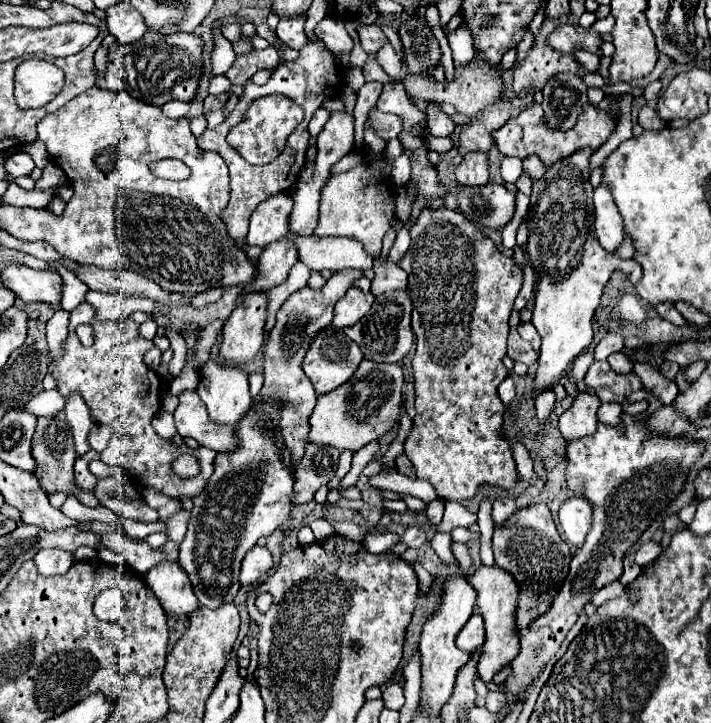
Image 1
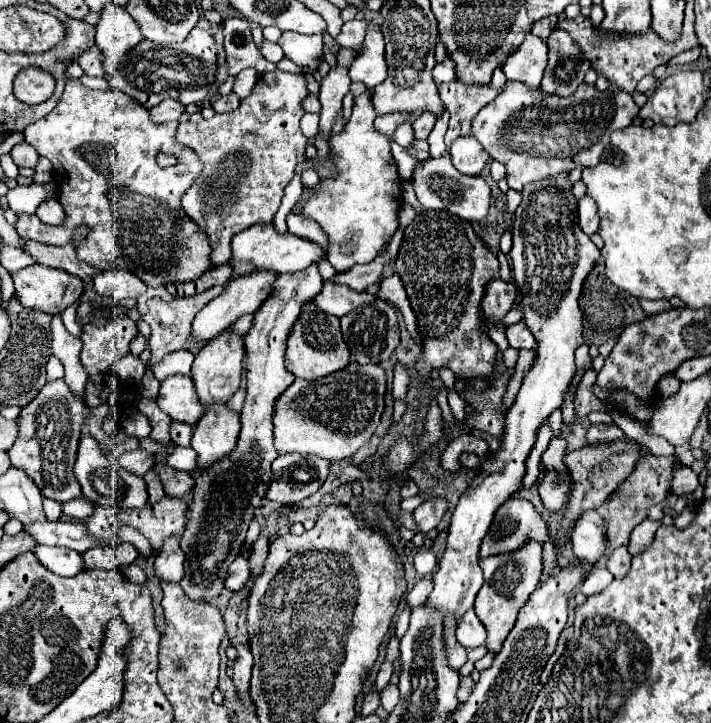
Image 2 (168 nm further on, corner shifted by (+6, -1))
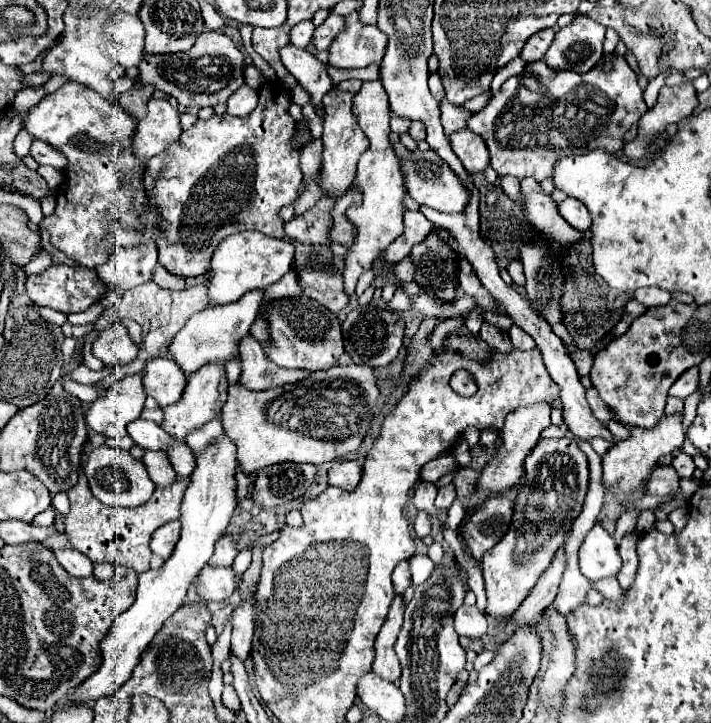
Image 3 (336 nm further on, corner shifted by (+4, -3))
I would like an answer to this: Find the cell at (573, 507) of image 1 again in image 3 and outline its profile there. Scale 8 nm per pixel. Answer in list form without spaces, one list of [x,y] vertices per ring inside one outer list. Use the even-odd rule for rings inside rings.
[[[595,525],[589,533],[599,533],[599,535],[587,537],[585,543],[581,545],[579,551],[581,573],[591,581],[615,577],[621,569],[621,557],[617,553],[613,537],[607,535],[607,531],[601,525]]]

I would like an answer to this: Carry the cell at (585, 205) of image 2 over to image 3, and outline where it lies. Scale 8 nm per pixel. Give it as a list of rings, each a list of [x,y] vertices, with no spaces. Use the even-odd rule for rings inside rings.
[[[567,197],[565,201],[557,203],[557,211],[577,231],[585,231],[591,227],[591,215],[589,215],[587,207],[583,207],[583,203],[579,203],[579,199]]]

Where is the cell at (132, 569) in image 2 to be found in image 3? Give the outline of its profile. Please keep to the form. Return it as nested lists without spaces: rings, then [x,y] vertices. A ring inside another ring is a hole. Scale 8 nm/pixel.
[[[223,435],[201,455],[197,455],[197,469],[191,477],[191,485],[187,487],[183,505],[181,505],[181,517],[179,517],[183,525],[181,539],[175,545],[173,555],[159,569],[155,571],[149,569],[139,575],[135,603],[117,617],[109,635],[101,641],[101,651],[103,651],[101,667],[75,689],[75,693],[71,695],[71,701],[93,703],[103,695],[115,693],[115,689],[121,687],[131,677],[131,671],[139,663],[143,649],[151,643],[151,639],[161,629],[161,625],[183,605],[187,587],[195,581],[197,573],[211,559],[213,545],[221,539],[237,507],[235,485],[237,485],[235,483],[235,445],[231,443],[231,439],[227,439],[227,435]]]

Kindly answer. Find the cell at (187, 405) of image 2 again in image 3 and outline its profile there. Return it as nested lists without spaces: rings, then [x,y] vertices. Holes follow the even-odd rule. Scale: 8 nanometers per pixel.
[[[153,357],[145,363],[143,371],[143,389],[149,397],[157,399],[161,407],[167,407],[171,403],[175,403],[175,399],[179,399],[181,391],[183,391],[183,385],[187,385],[187,377],[183,375],[183,371],[179,371],[179,367],[175,367],[175,361],[169,359],[169,357]]]

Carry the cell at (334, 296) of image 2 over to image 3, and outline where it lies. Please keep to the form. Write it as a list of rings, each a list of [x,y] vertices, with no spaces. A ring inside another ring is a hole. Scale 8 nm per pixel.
[[[285,237],[285,241],[295,247],[295,257],[293,257],[291,269],[297,275],[297,281],[303,289],[303,295],[319,301],[331,313],[339,313],[349,303],[349,297],[343,291],[343,267],[345,267],[343,257],[333,255],[331,245],[317,245],[317,247],[315,245],[305,245],[305,243],[301,245],[299,241],[293,241],[289,237]]]

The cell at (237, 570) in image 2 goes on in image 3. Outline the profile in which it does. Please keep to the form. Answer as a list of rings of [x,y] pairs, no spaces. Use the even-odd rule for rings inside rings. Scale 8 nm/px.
[[[203,567],[197,575],[197,595],[203,601],[225,601],[233,595],[235,581],[229,567]]]

